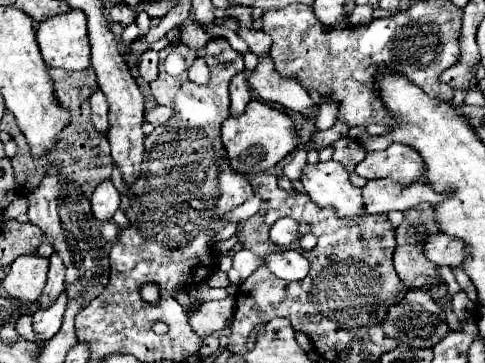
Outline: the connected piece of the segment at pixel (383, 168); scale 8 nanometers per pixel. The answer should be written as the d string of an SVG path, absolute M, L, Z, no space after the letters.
M394 142L382 152L368 152L356 166L356 174L364 176L366 180L390 178L402 186L408 186L424 174L424 162L410 146Z

